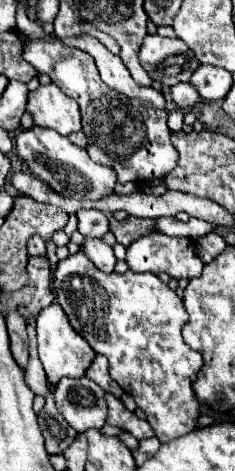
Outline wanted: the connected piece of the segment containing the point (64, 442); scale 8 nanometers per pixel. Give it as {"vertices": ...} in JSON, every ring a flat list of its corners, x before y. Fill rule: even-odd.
{"vertices":[[52,386,50,394,46,396,46,406,38,414,38,424,42,428,48,454,62,454,78,436,78,432,72,430,72,426,68,426,68,422,64,422,62,414,56,410,52,400]]}

